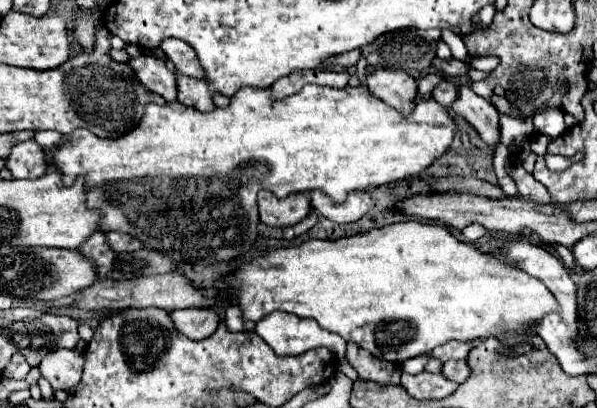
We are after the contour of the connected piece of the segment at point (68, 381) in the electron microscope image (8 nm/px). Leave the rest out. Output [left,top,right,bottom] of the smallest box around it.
[38,349,84,389]

